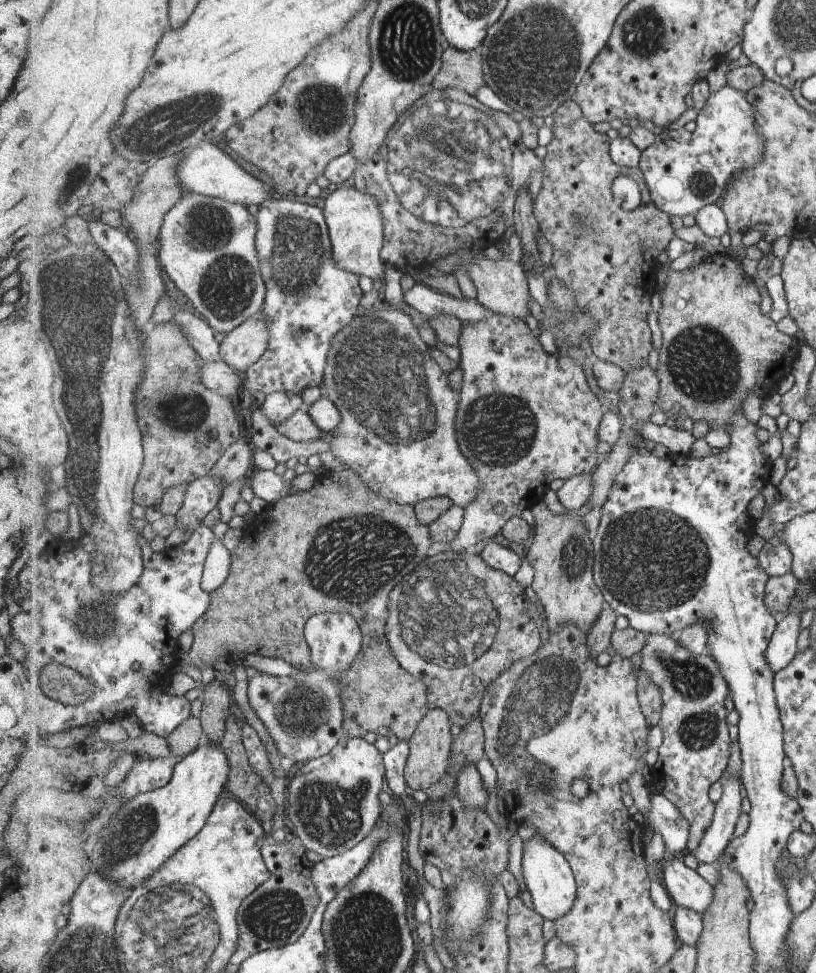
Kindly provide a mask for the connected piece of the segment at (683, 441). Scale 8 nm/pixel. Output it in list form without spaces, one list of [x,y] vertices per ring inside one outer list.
[[[646,421],[639,428],[639,434],[642,439],[661,443],[675,455],[689,455],[695,444],[695,436],[687,430],[682,430],[675,423],[657,425],[652,421]]]

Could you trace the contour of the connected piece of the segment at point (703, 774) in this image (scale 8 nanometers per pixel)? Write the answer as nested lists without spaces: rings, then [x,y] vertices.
[[[647,634],[645,648],[641,652],[641,668],[647,676],[657,684],[663,700],[663,709],[659,728],[663,730],[663,745],[658,750],[658,761],[648,772],[656,787],[656,791],[683,814],[691,824],[691,840],[689,851],[695,852],[709,831],[715,815],[716,804],[711,801],[709,790],[725,775],[731,756],[731,736],[727,723],[727,696],[731,694],[729,684],[717,664],[717,660],[706,654],[693,654],[681,644],[678,636],[667,634]]]

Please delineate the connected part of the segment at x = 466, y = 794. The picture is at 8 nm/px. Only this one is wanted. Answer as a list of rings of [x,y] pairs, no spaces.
[[[475,763],[465,764],[465,768],[459,772],[456,791],[468,808],[485,809],[489,802],[489,794],[483,788],[483,780]]]

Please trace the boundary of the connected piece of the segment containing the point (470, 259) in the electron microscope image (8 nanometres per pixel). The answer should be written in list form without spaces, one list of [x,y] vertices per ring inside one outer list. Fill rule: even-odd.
[[[463,248],[455,254],[449,254],[441,262],[436,262],[436,268],[439,268],[446,274],[455,272],[455,266],[467,262],[469,264],[469,274],[476,285],[478,300],[493,314],[507,316],[509,318],[523,318],[529,311],[529,301],[535,299],[531,295],[531,286],[529,285],[528,275],[526,274],[525,265],[522,262],[513,262],[509,259],[489,260],[481,256],[479,249]]]

